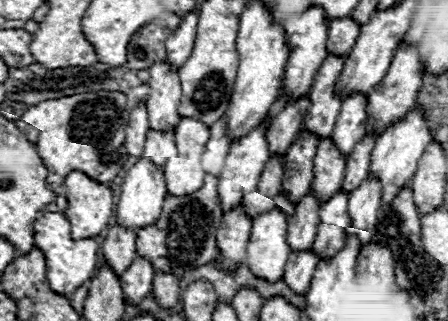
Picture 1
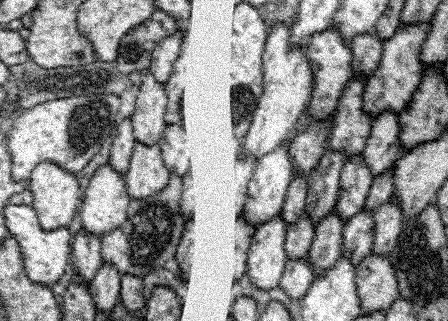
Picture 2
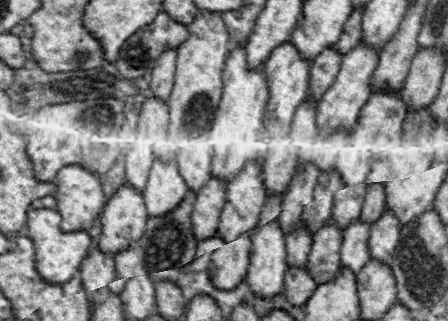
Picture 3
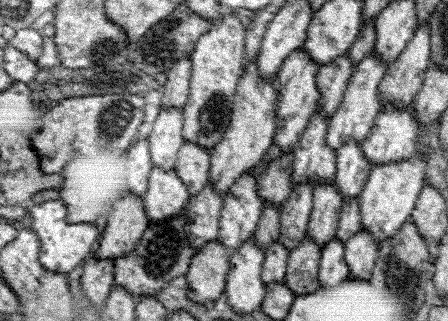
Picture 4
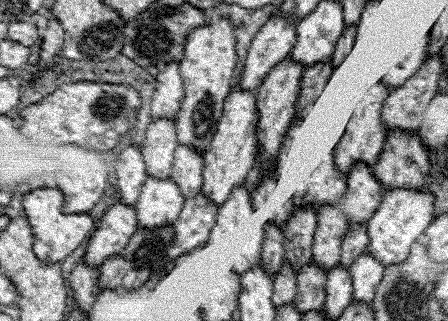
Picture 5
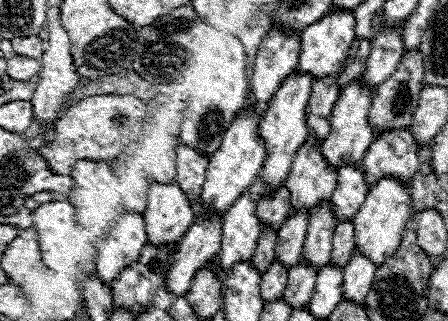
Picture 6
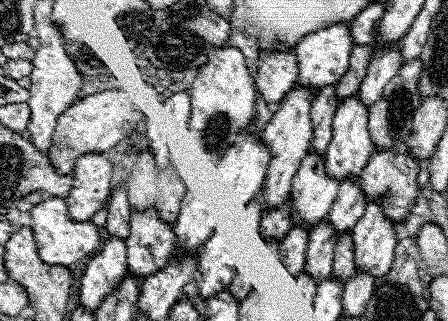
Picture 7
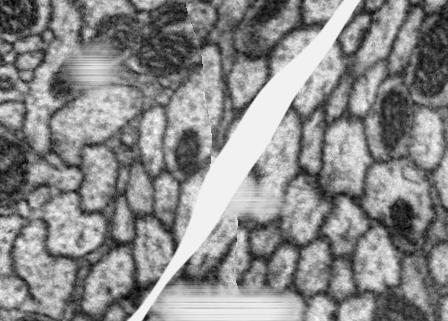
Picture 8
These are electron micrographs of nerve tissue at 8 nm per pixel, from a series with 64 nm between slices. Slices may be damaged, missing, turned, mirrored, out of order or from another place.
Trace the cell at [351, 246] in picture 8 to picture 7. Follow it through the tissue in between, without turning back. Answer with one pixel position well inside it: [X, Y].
[350, 205]

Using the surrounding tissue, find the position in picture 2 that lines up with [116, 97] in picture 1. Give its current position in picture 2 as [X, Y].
[107, 99]

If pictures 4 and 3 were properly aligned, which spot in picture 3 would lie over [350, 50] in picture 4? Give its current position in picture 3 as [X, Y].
[332, 54]

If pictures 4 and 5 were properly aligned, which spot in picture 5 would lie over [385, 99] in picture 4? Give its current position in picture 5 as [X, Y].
[396, 108]

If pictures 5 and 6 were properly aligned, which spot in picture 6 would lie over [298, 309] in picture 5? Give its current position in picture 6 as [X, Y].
[291, 293]

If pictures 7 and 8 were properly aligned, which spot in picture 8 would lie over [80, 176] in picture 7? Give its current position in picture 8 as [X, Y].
[83, 171]

